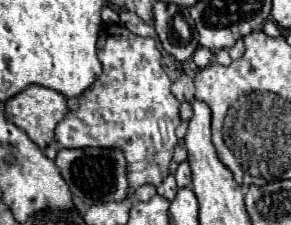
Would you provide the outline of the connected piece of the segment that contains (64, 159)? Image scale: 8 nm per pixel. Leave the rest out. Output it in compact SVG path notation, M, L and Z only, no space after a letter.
M62 148L54 162L60 168L62 178L70 186L70 192L86 206L122 202L130 196L128 162L124 158L124 152L118 148Z

